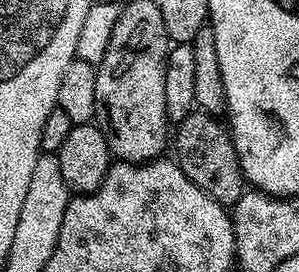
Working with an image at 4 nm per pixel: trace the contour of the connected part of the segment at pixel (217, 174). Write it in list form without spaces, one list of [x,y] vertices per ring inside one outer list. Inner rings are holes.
[[[196,108],[182,119],[174,130],[176,154],[174,161],[216,202],[230,208],[244,194],[246,183],[240,171],[240,157],[236,154],[236,144],[229,127],[217,115],[208,114]]]

